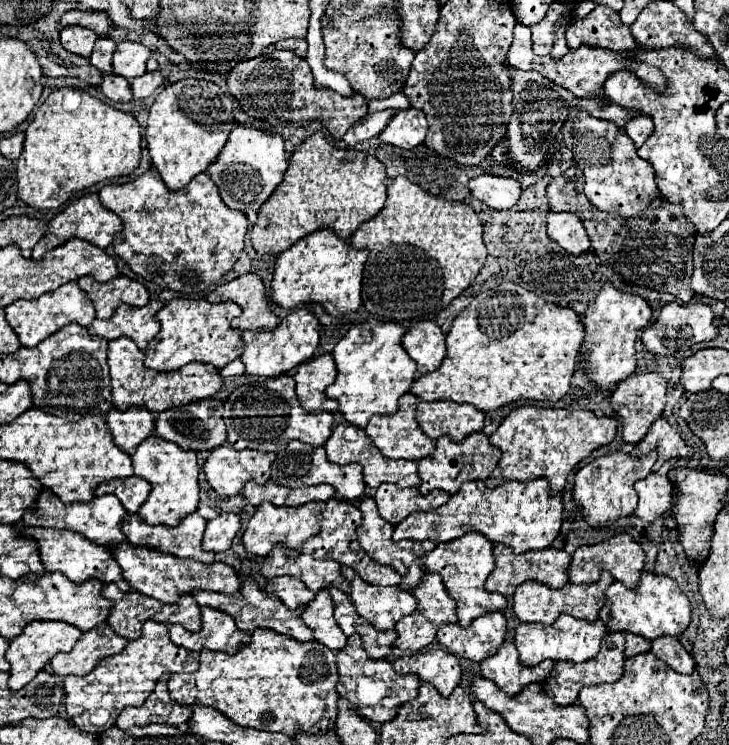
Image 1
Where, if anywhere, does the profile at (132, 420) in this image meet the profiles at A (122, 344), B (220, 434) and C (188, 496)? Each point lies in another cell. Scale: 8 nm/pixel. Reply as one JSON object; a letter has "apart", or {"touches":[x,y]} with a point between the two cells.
{"A":{"touches":[132,406]},"B":{"touches":[154,424]},"C":{"touches":[140,443]}}

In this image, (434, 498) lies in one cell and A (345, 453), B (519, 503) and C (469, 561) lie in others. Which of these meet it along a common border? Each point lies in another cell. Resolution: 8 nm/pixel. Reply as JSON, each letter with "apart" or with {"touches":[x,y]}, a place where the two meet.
{"A":{"touches":[396,485]},"B":{"touches":[422,511]},"C":"apart"}

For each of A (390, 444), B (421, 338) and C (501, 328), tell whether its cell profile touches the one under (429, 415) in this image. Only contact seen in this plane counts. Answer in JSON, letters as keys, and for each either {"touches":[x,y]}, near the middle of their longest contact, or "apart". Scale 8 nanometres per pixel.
{"A":{"touches":[420,427]},"B":"apart","C":{"touches":[454,403]}}

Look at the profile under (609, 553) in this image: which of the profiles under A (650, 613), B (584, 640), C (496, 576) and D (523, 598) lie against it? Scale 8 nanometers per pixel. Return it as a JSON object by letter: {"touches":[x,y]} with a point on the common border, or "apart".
{"A":{"touches":[629,587]},"B":"apart","C":{"touches":[568,568]},"D":{"touches":[595,581]}}

